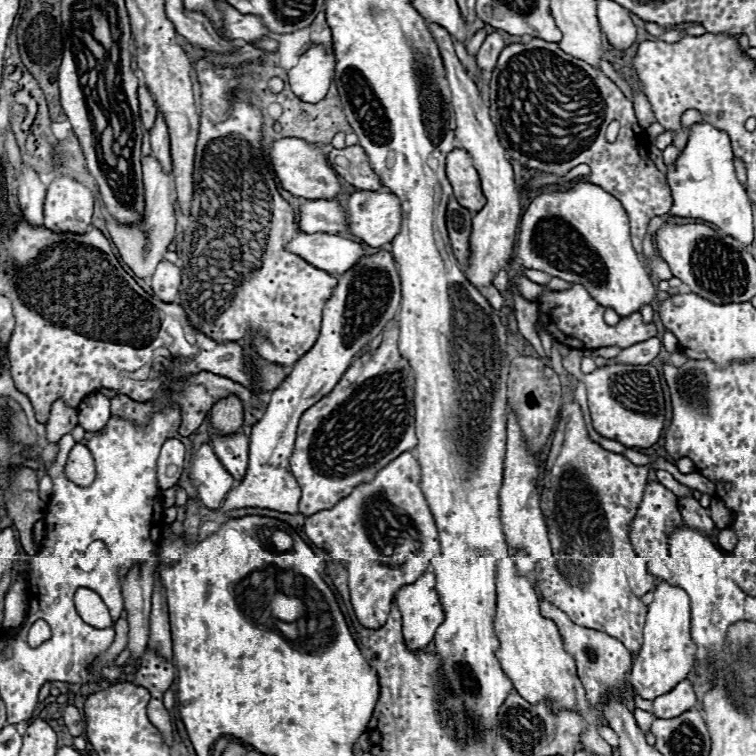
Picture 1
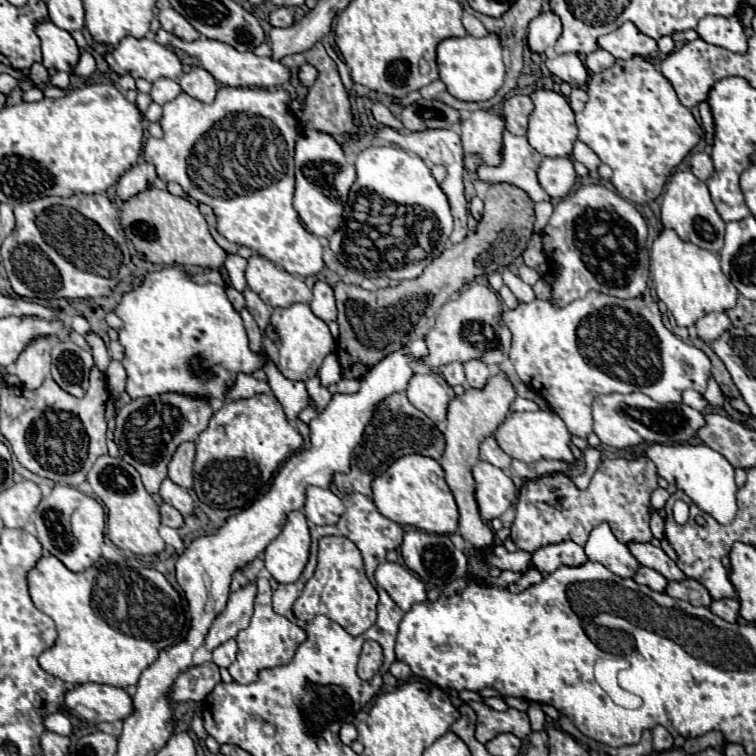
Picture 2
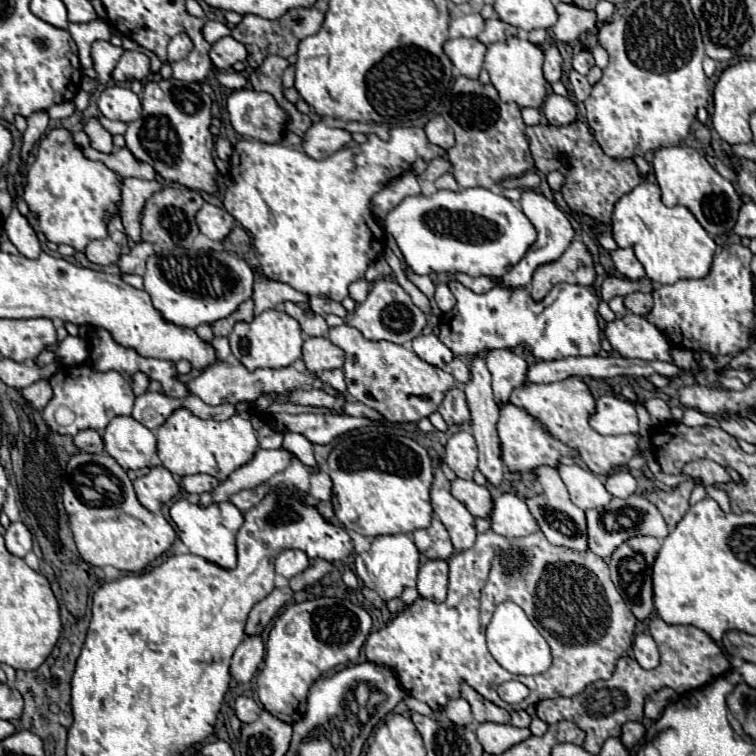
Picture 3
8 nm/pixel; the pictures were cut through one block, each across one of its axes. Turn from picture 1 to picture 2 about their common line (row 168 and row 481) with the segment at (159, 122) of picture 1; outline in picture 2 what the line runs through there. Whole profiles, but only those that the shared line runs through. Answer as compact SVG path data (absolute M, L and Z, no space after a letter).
M172 480L162 482L160 496L162 496L162 500L166 504L174 506L182 516L194 516L194 500L192 500L192 496L184 488L176 486Z

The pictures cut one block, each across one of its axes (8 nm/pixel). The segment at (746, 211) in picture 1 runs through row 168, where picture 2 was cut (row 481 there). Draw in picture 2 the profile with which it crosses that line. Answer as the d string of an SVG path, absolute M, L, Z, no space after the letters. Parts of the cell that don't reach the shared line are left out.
M652 444L646 450L646 456L658 466L658 474L668 482L688 494L688 498L706 514L710 514L720 524L730 524L736 516L736 484L734 484L734 466L716 450L706 444Z

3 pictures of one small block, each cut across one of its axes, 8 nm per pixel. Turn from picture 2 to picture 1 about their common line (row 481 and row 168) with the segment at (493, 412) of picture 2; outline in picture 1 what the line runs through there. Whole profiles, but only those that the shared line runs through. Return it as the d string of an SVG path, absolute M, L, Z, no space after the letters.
M454 148L446 156L446 176L452 184L454 196L460 206L464 206L472 212L478 212L486 204L486 198L480 190L478 172L474 170L472 158L466 150Z

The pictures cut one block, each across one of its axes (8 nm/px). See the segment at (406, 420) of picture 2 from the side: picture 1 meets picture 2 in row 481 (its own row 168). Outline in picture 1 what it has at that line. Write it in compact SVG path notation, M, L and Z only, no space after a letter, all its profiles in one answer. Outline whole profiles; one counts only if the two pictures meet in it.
M346 146L328 154L332 168L356 190L382 190L380 176L370 168L368 156L360 146Z

